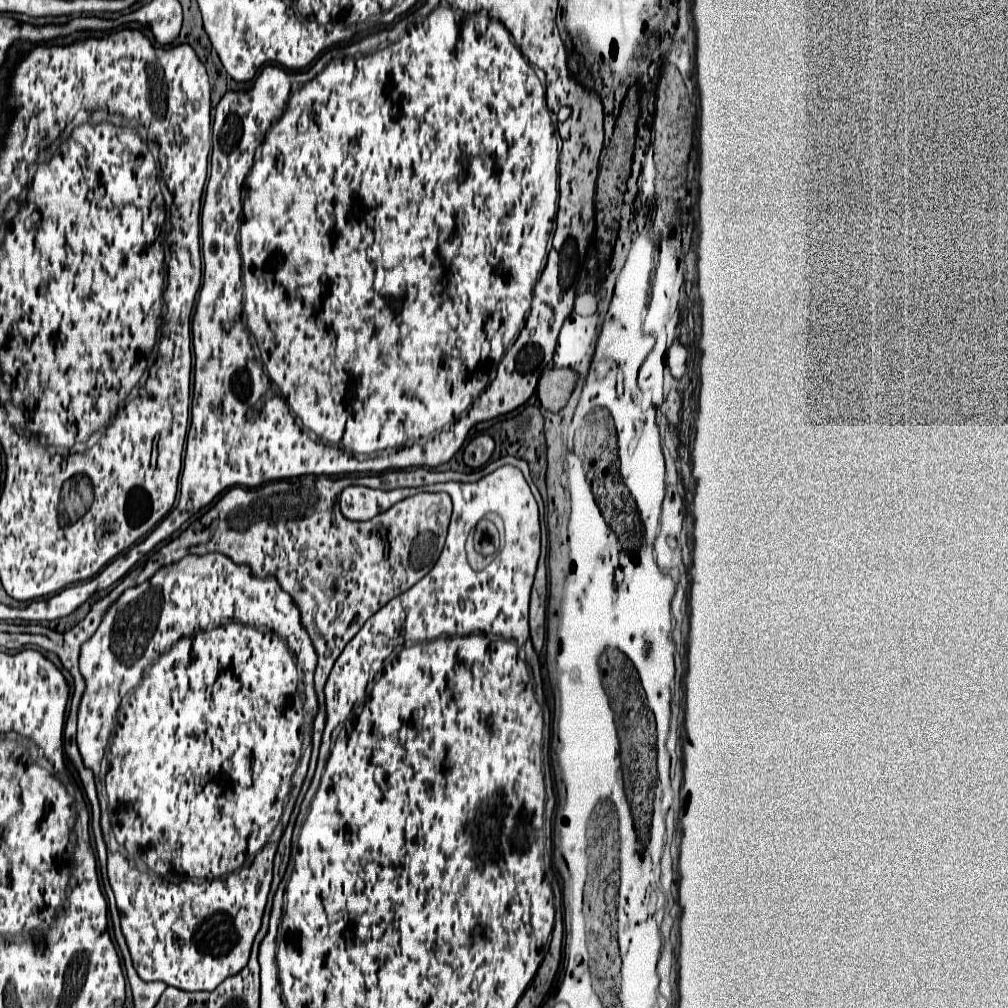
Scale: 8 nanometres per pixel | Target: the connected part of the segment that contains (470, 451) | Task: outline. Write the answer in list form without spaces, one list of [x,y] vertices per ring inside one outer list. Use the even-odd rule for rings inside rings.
[[[476,436],[464,448],[464,462],[470,468],[480,468],[490,460],[492,452],[494,452],[494,440],[490,436]]]

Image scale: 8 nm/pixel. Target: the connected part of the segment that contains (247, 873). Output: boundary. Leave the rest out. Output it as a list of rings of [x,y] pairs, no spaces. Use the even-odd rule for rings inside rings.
[[[220,554],[184,556],[180,562],[168,568],[160,568],[160,572],[152,576],[152,580],[126,590],[116,600],[116,604],[108,610],[96,634],[82,648],[80,672],[84,674],[84,680],[86,680],[86,692],[80,702],[76,741],[84,765],[92,768],[96,774],[101,828],[106,830],[106,827],[112,826],[110,812],[114,812],[116,822],[118,822],[116,826],[118,842],[124,844],[124,850],[130,856],[140,856],[148,864],[148,870],[139,872],[134,861],[126,859],[121,851],[108,853],[107,874],[114,896],[116,896],[116,904],[118,904],[118,912],[122,920],[122,932],[126,936],[126,944],[130,948],[134,968],[144,982],[162,980],[168,986],[174,986],[180,990],[188,990],[188,992],[208,990],[210,992],[224,978],[240,972],[248,962],[254,936],[260,930],[266,896],[272,882],[273,860],[278,847],[276,843],[279,842],[293,812],[308,771],[312,752],[312,727],[318,710],[314,688],[316,652],[312,648],[312,642],[308,640],[308,634],[300,626],[298,614],[300,612],[296,604],[292,604],[292,598],[278,586],[274,578],[252,578],[248,566],[238,566]],[[302,696],[306,698],[303,714],[304,719],[307,719],[308,736],[304,739],[303,747],[302,736],[300,736]],[[105,750],[108,752],[106,788],[104,788],[104,778],[100,776],[100,762]]]

